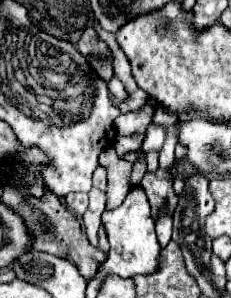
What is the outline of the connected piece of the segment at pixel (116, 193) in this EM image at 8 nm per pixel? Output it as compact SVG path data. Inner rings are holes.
M108 146L102 154L100 154L100 166L106 168L108 172L108 188L106 188L106 196L108 196L108 202L106 202L106 208L108 210L114 210L118 208L126 194L130 192L130 166L132 162L126 162L122 160L114 146Z

